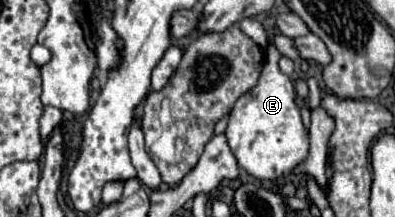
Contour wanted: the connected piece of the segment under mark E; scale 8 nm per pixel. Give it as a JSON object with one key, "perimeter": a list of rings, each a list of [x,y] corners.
{"perimeter":[[[269,47],[259,83],[237,99],[229,113],[229,125],[225,131],[227,143],[241,169],[261,181],[273,181],[287,175],[293,167],[305,161],[309,149],[309,137],[295,103],[295,87],[291,79],[281,73],[277,61],[277,49]]]}

